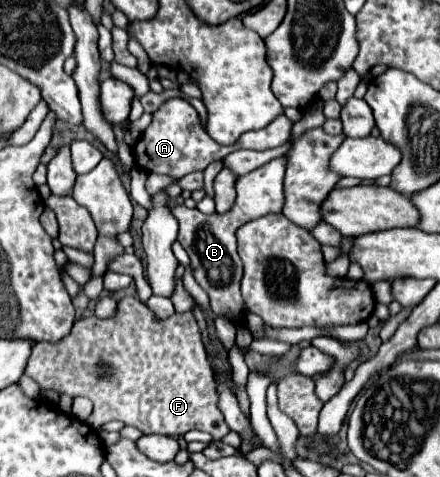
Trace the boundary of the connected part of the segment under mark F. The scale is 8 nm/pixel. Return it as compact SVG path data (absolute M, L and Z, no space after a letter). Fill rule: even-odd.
M125 297L119 301L113 317L81 317L75 321L71 335L61 339L61 343L35 343L25 367L25 375L37 381L43 391L55 391L57 395L67 393L71 399L91 399L93 411L83 423L91 425L93 429L99 429L107 421L123 421L143 433L159 435L185 435L191 429L199 429L211 433L213 439L223 439L231 431L219 409L217 383L211 377L211 369L205 359L205 345L201 341L201 331L193 311L159 319L137 297Z

